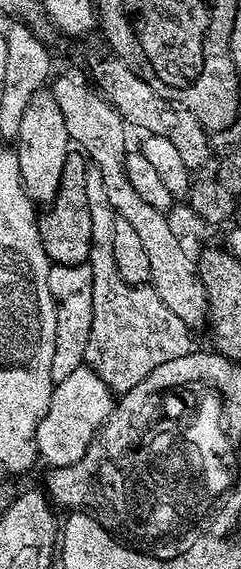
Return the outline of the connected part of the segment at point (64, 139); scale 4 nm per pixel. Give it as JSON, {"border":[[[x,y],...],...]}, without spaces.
{"border":[[[42,89],[33,93],[32,101],[21,118],[17,144],[25,193],[29,193],[32,203],[36,205],[50,205],[59,188],[61,169],[65,169],[65,157],[73,147],[61,105],[50,90]]]}

